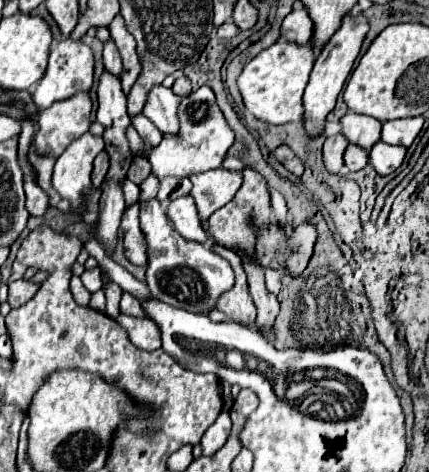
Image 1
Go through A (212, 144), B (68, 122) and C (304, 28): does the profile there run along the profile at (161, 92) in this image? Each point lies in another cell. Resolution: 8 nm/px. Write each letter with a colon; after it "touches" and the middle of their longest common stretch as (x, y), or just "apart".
A: touches (178, 121)
B: apart
C: apart

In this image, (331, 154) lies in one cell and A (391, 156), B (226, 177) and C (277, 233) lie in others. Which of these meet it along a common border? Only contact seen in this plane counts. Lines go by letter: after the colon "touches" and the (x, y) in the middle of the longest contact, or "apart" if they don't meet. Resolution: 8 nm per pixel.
A: apart
B: apart
C: apart

